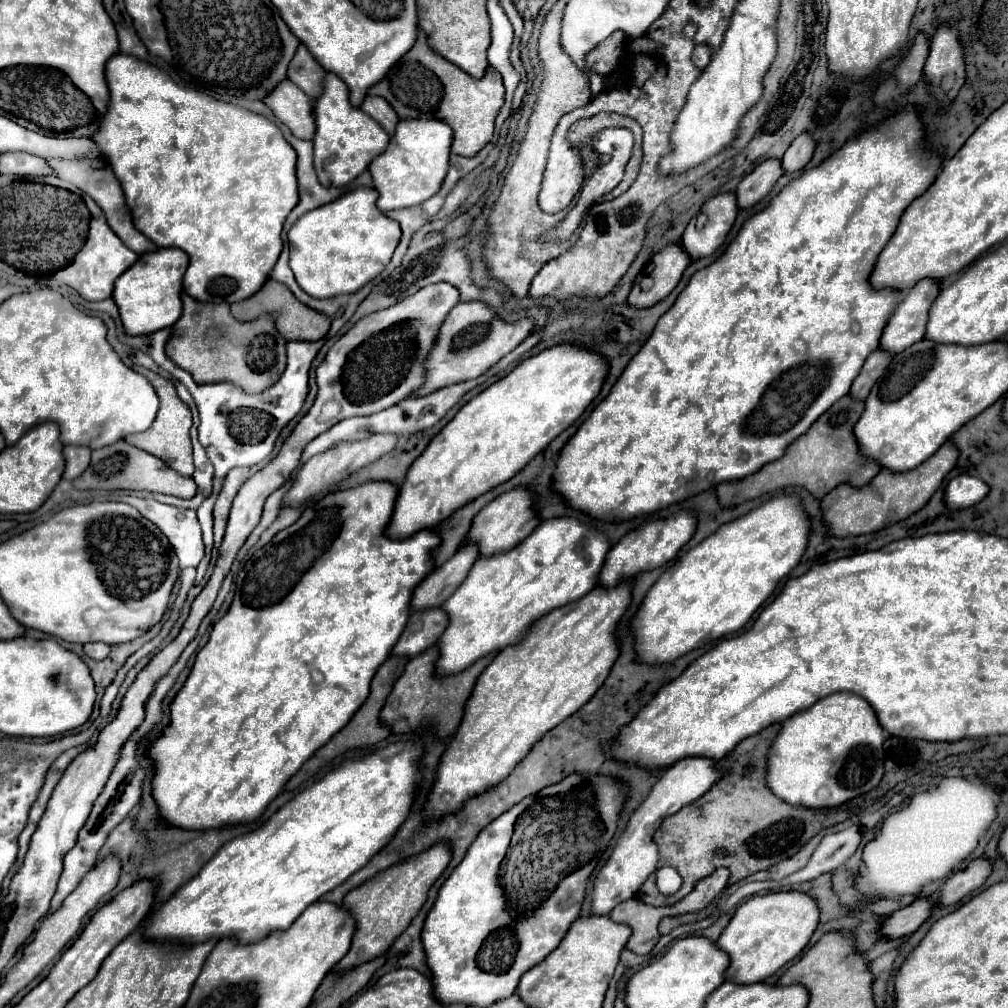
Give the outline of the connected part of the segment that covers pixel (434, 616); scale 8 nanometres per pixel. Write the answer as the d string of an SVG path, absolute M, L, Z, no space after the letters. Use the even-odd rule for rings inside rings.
M429 609L429 611L415 611L411 613L405 631L401 633L399 641L395 643L391 655L399 657L417 657L435 641L441 637L441 633L447 627L447 615L441 609Z

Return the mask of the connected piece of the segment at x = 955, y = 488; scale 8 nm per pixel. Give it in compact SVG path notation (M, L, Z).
M959 475L953 477L945 489L943 501L949 509L965 509L975 503L979 503L987 495L989 487L971 475Z

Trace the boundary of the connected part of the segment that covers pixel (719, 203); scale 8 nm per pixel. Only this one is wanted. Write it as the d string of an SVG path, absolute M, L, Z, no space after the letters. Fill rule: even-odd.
M733 193L713 197L703 205L701 213L707 215L705 227L697 231L695 219L691 219L681 237L681 247L689 253L693 261L699 257L713 255L725 243L727 233L737 217L737 205L733 201Z

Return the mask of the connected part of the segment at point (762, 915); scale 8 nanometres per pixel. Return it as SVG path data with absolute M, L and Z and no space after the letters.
M781 891L745 901L737 907L733 919L715 941L717 947L731 959L725 971L725 981L737 985L765 981L805 949L817 927L817 921L817 905L813 905L813 899L805 893Z

